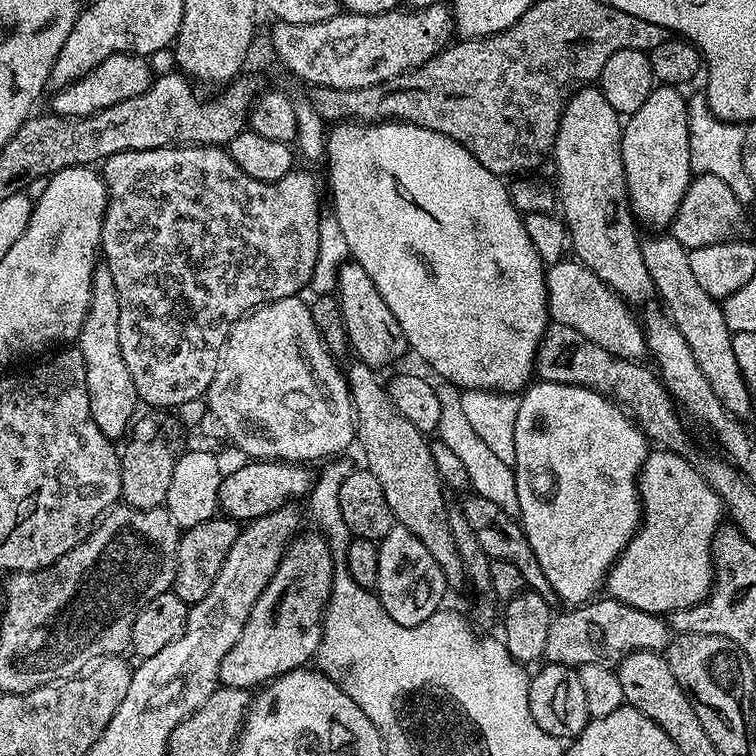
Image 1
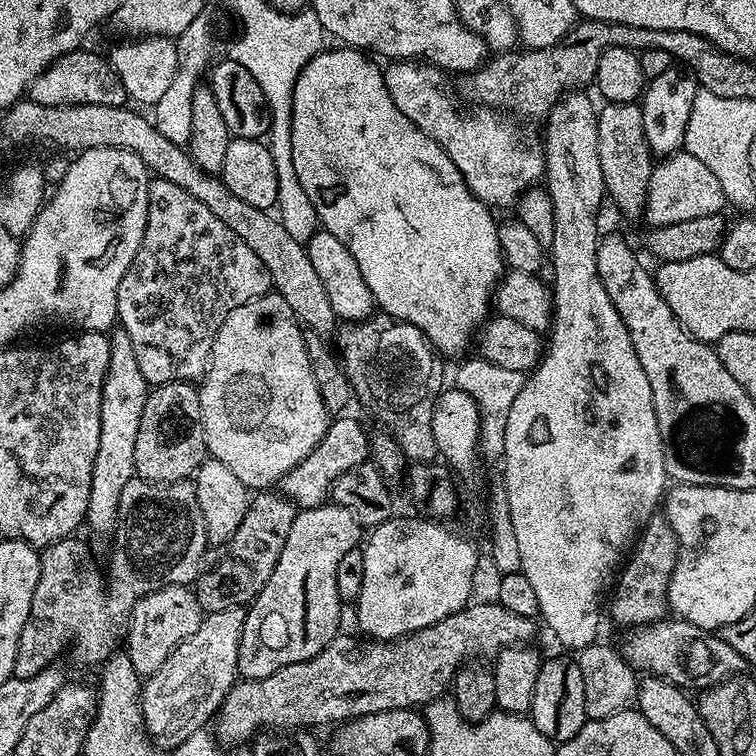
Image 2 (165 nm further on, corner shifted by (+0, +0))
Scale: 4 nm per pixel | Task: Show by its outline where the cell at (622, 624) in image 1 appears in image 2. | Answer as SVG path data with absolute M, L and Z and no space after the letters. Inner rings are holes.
M679 618L656 620L653 624L633 627L629 632L632 633L624 640L622 655L631 668L644 674L662 676L685 690L711 688L731 676L741 675L746 668L742 654L738 654L738 650L719 635Z

